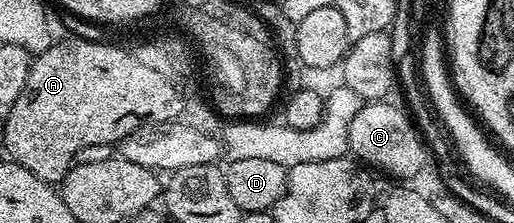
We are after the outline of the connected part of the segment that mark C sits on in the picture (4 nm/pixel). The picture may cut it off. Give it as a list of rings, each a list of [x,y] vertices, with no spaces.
[[[391,101],[364,102],[363,108],[349,125],[347,150],[360,164],[398,181],[417,193],[417,197],[425,197],[425,201],[435,199],[443,184],[437,156],[427,146],[420,128],[415,126],[410,114],[402,106],[399,107],[394,107]]]

